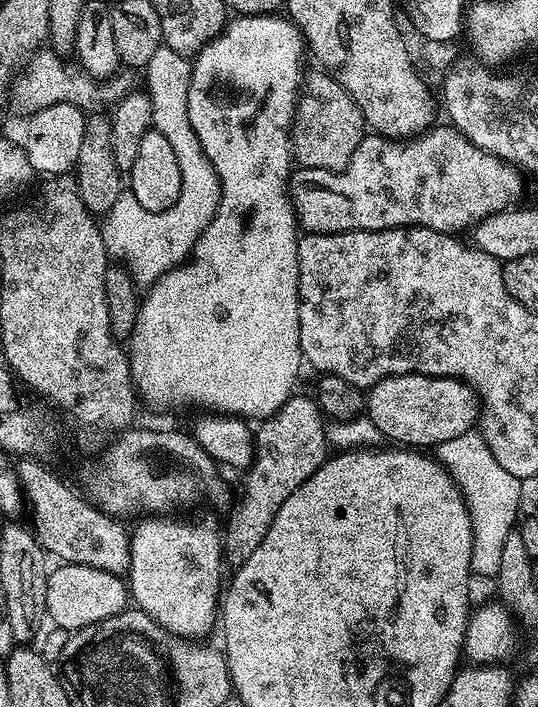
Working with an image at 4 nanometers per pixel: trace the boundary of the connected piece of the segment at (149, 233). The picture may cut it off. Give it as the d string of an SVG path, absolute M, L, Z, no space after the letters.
M161 46L158 50L154 50L154 54L150 57L146 75L148 75L146 91L152 103L152 126L155 132L166 138L166 142L170 142L170 146L174 146L174 154L178 157L178 166L182 170L182 190L178 194L178 202L174 202L170 210L161 212L142 210L142 206L138 206L138 198L134 198L131 194L121 194L114 202L114 206L110 206L110 210L104 213L100 224L102 242L106 246L109 257L127 268L133 280L144 290L151 289L161 276L167 276L171 268L181 267L184 261L191 257L193 246L200 243L201 234L208 229L208 224L219 210L222 195L222 182L210 158L202 150L202 142L198 134L194 134L194 126L190 122L188 113L192 60L166 46Z

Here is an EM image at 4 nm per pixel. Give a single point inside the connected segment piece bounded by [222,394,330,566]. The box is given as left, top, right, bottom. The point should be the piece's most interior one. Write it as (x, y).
(292, 444)

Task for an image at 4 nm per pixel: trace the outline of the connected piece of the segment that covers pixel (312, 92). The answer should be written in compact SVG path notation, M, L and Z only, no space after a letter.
M323 70L315 71L307 73L302 95L296 101L296 119L290 128L290 152L301 168L341 172L350 158L354 158L358 142L366 135L364 115L354 98L342 90L335 76L329 76Z

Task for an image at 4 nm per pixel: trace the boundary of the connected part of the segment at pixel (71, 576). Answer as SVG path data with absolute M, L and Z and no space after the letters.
M61 563L60 568L53 567L48 573L45 611L47 617L53 620L60 628L65 628L65 633L77 632L79 628L90 626L94 622L102 622L106 618L114 618L114 614L123 612L130 604L130 589L121 577L110 574L106 570L94 570L94 566L78 566L77 564Z

